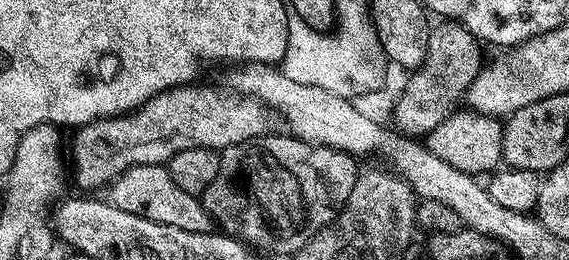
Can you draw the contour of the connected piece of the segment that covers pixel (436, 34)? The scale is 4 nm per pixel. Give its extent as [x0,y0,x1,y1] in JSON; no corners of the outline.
[394,23,480,135]

